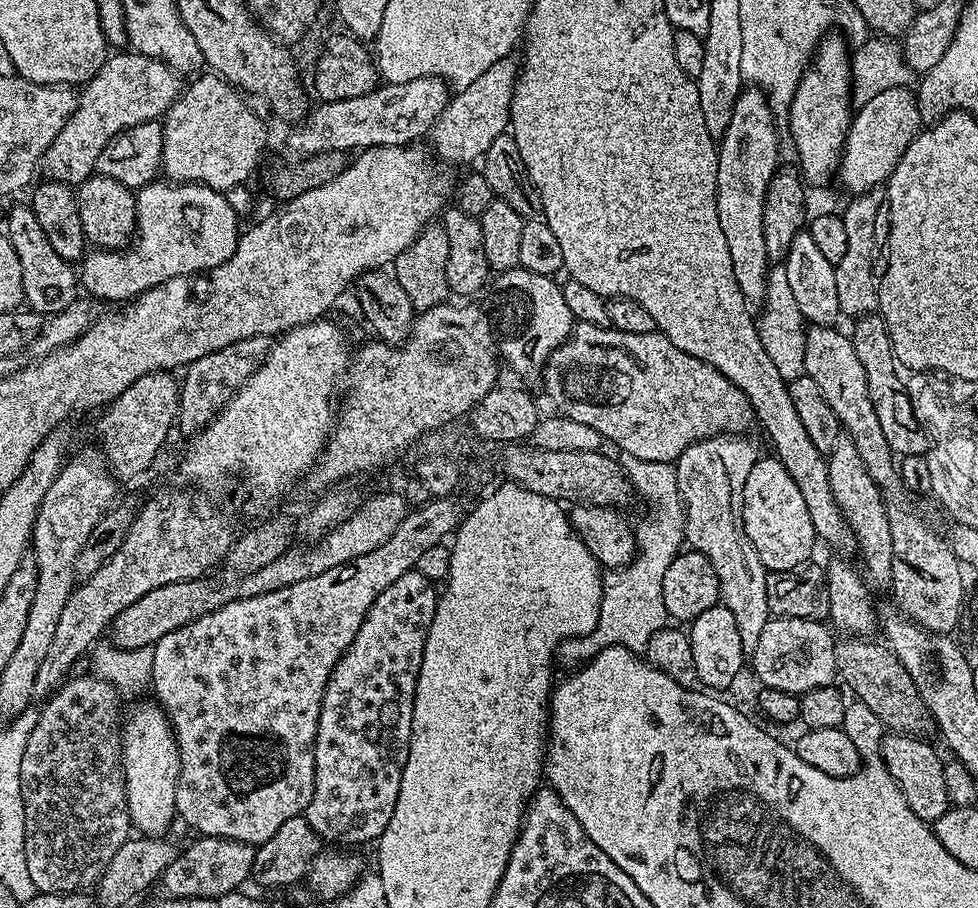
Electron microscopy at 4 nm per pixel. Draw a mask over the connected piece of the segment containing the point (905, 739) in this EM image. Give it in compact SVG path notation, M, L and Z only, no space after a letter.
M885 735L880 744L880 756L884 759L884 769L890 770L890 778L902 790L902 798L906 798L906 806L918 814L918 818L935 822L949 810L946 794L945 761L928 745L927 739L919 736Z

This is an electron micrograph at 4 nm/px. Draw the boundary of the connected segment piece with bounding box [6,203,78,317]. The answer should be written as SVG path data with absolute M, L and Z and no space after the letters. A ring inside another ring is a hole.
M20 204L8 212L8 241L14 246L18 254L18 262L22 262L22 290L24 304L33 312L45 317L56 315L66 310L78 299L78 272L69 261L64 260L50 246L38 218L34 218L34 210L27 204ZM77 288L77 292L76 292Z

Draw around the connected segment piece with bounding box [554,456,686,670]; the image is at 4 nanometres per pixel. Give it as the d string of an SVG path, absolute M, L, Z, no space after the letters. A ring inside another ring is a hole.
M624 456L624 475L631 487L645 492L656 503L656 516L648 516L635 525L638 555L625 568L609 571L603 577L604 592L600 596L600 613L594 630L585 636L566 638L556 645L555 663L567 670L583 666L607 648L627 648L629 652L643 653L650 638L669 623L666 602L662 602L662 578L666 578L666 566L681 551L676 532L684 532L685 515L682 497L676 485L676 473L672 464L655 464ZM660 532L664 532L664 544L660 544ZM576 664L576 665L575 665Z

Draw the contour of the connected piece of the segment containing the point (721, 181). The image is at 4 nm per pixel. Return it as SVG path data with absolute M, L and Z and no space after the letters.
M748 86L734 102L730 126L726 126L726 134L718 140L718 222L722 222L722 234L726 237L726 247L730 250L734 278L738 278L742 294L752 306L759 305L767 294L770 267L762 214L766 190L778 171L776 158L780 150L776 146L776 130L772 123L772 107L768 105L764 93L755 86Z

